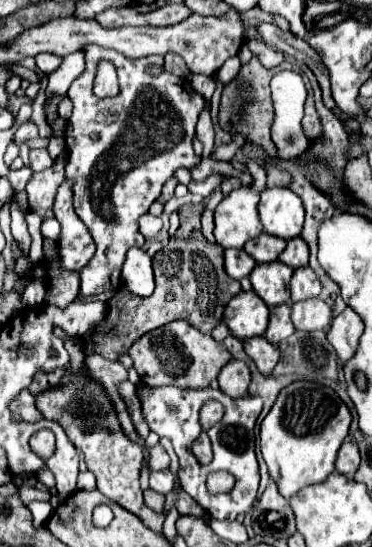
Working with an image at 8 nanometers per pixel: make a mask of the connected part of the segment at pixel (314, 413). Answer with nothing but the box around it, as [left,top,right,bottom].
[259,381,351,497]

